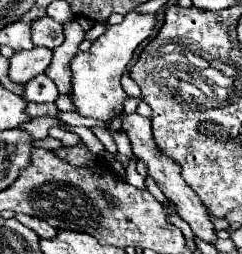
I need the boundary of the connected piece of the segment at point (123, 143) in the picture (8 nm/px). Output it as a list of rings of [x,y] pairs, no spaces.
[[[111,131],[110,133],[117,145],[118,151],[129,159],[136,159],[126,134],[118,131]]]

